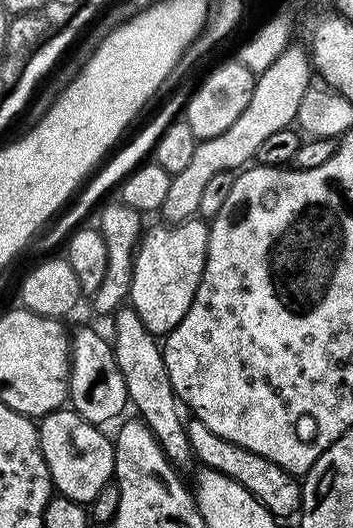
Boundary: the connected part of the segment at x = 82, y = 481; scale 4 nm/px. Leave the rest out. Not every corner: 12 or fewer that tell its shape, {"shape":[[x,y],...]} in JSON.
{"shape":[[74,409],[38,420],[58,494],[89,505],[115,478],[115,444]]}

